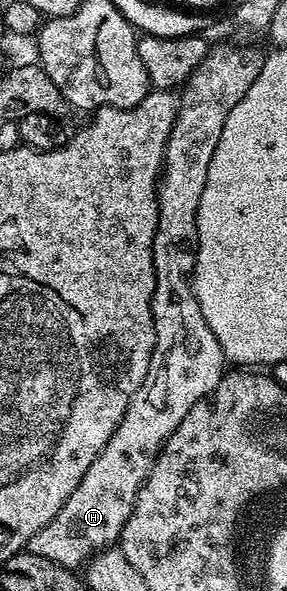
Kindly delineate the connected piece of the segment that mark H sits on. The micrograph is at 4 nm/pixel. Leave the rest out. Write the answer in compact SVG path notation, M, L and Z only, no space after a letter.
M220 43L216 47L215 44L202 61L202 65L198 65L196 72L188 78L182 91L184 96L182 94L179 96L174 129L166 145L164 166L156 189L158 229L154 233L152 246L156 274L152 298L156 344L154 353L150 357L150 369L146 373L144 384L134 393L118 429L114 429L110 441L106 441L94 465L86 469L86 477L82 477L78 489L70 493L66 505L62 505L58 514L27 541L27 550L38 557L46 557L46 561L80 569L93 556L105 548L111 548L119 540L122 529L136 504L136 494L142 489L164 443L174 433L174 429L178 429L178 425L186 417L186 413L190 413L192 406L211 396L220 378L226 374L226 360L218 345L218 339L214 337L214 333L210 333L206 317L200 315L200 303L192 291L192 270L196 267L198 249L198 201L202 201L202 189L206 189L206 173L210 169L210 157L214 157L214 149L218 149L218 137L222 137L222 125L226 125L230 109L234 109L234 105L242 101L246 89L254 85L264 60L265 56L259 55L252 47L235 47L232 43Z

